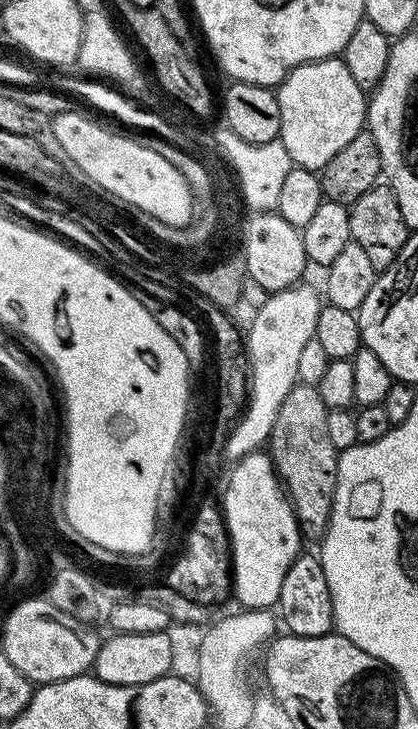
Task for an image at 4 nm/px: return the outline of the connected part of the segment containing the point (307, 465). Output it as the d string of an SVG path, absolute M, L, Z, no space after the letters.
M301 383L286 394L286 402L282 402L278 418L274 418L272 434L266 445L272 464L276 467L276 475L300 519L300 531L305 537L323 537L332 513L338 450L334 442L330 442L330 433L326 430L329 411L315 387Z

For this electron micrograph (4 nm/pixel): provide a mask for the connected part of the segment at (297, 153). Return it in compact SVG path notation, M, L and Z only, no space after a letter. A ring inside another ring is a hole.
M343 59L315 60L298 66L276 92L280 111L280 138L297 168L319 170L342 150L366 124L366 92L354 82Z

